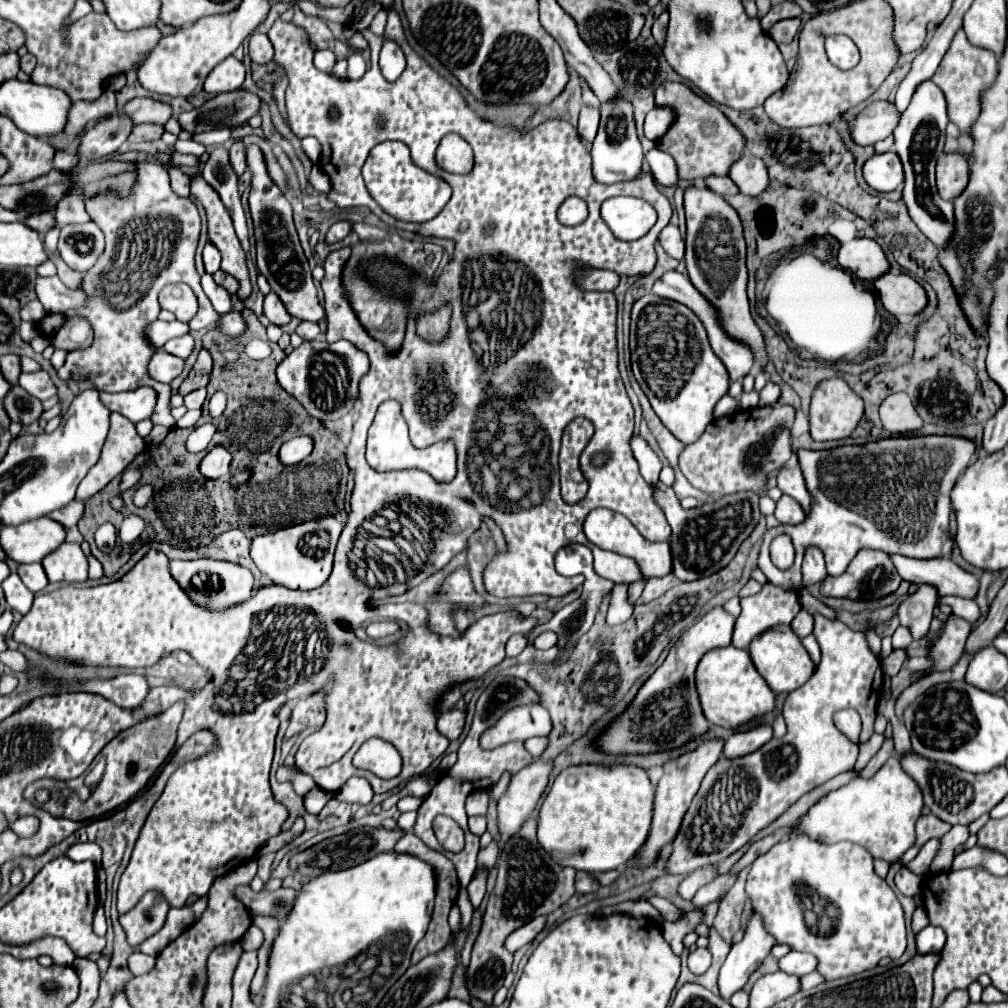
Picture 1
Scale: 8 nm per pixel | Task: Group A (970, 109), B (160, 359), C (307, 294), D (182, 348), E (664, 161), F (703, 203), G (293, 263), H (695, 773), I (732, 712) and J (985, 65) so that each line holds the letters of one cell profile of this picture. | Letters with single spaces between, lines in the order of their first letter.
A J
B
C G
D
E
F
H
I

